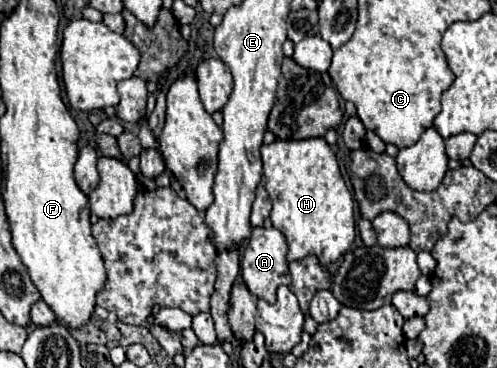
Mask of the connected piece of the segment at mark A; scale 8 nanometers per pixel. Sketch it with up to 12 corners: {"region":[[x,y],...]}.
{"region":[[254,228],[240,260],[248,290],[270,304],[290,284],[286,240]]}

